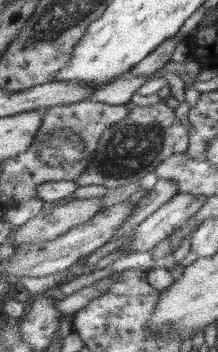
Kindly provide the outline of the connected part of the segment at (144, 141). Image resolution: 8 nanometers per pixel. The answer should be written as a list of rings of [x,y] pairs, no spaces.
[[[128,102],[125,104],[130,112],[128,119],[112,123],[104,129],[96,151],[88,163],[88,169],[83,171],[74,184],[78,186],[100,185],[108,189],[123,187],[128,183],[140,180],[148,173],[153,173],[158,164],[166,161],[174,154],[188,151],[189,131],[182,127],[176,118],[175,110],[168,104],[159,102],[149,106],[138,106]]]

